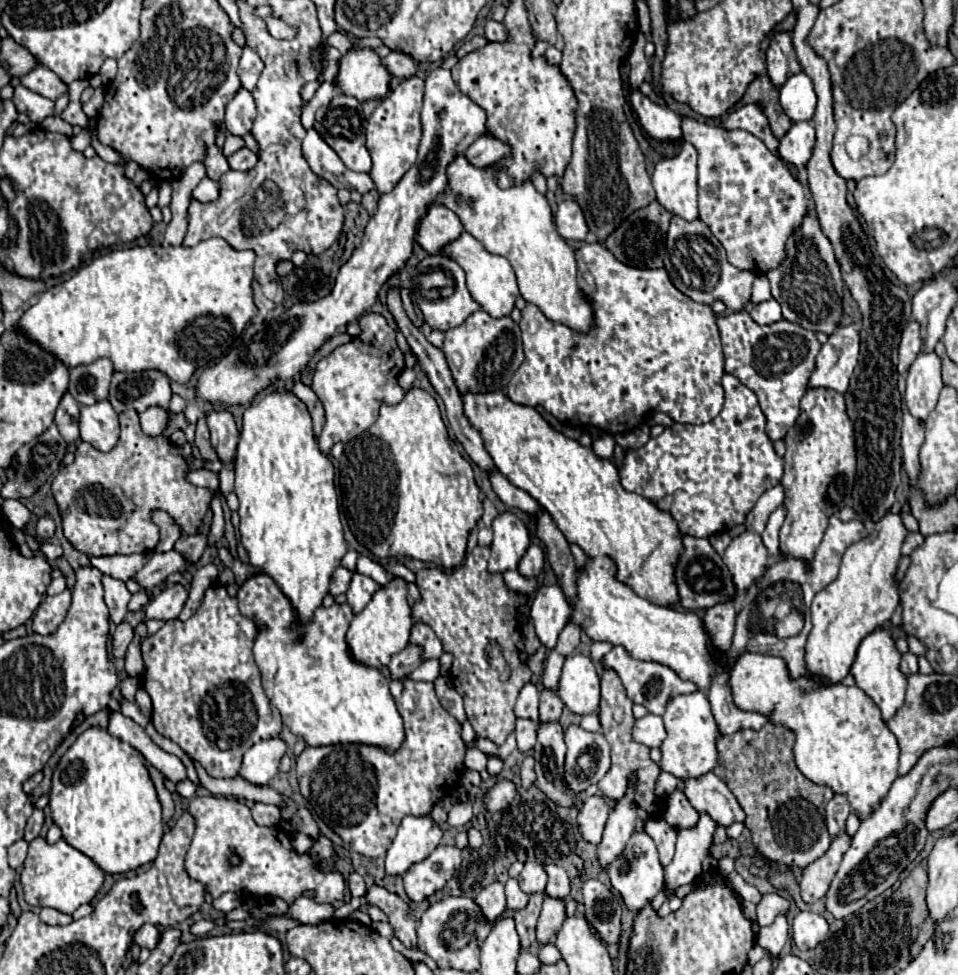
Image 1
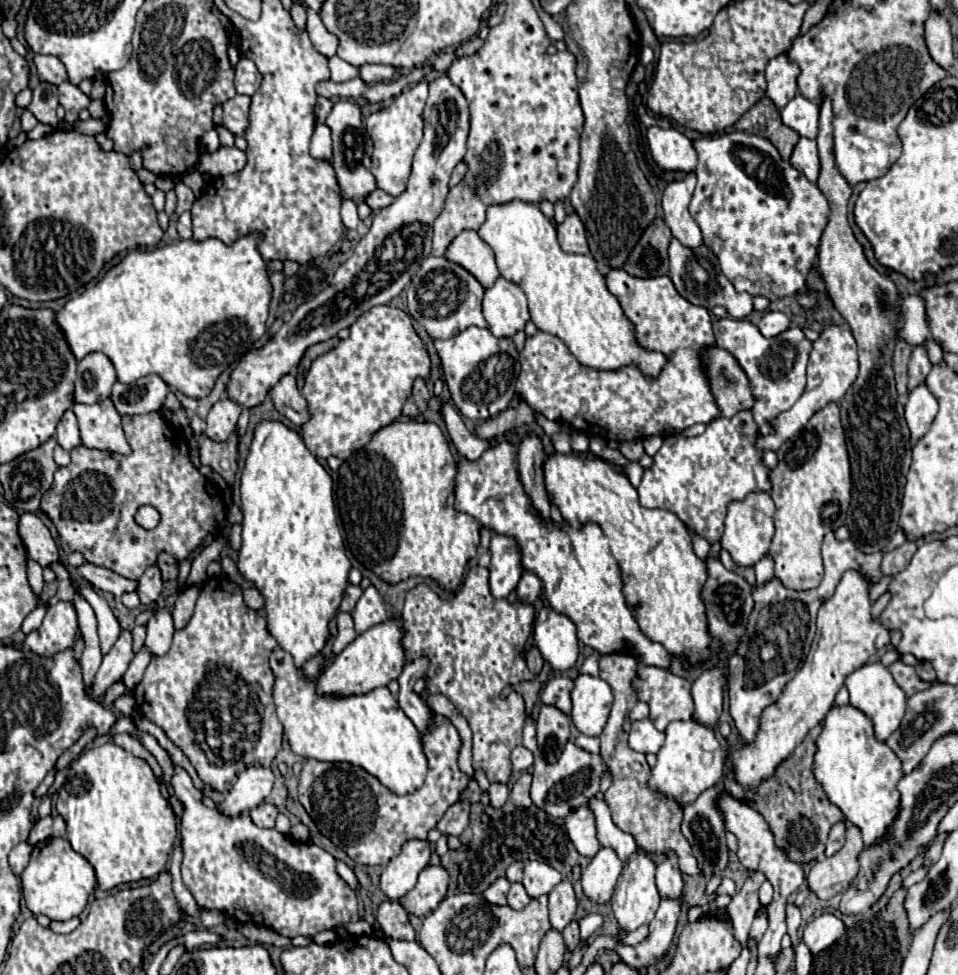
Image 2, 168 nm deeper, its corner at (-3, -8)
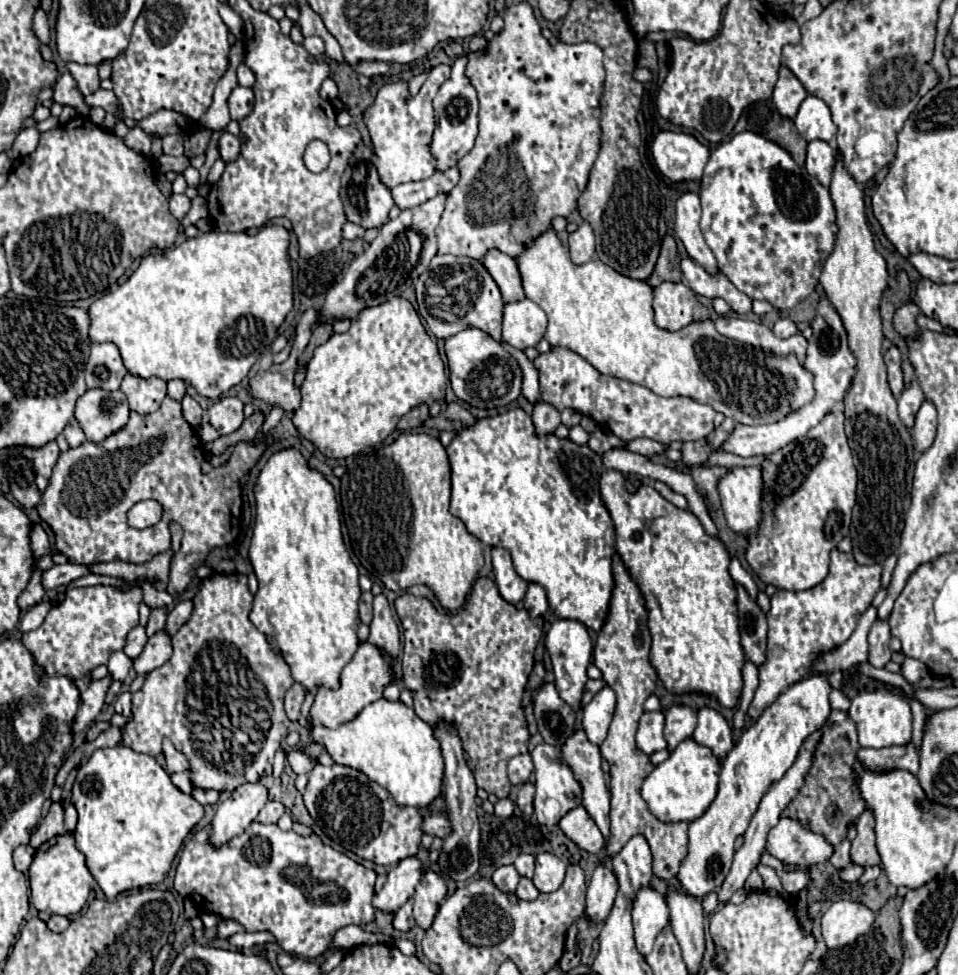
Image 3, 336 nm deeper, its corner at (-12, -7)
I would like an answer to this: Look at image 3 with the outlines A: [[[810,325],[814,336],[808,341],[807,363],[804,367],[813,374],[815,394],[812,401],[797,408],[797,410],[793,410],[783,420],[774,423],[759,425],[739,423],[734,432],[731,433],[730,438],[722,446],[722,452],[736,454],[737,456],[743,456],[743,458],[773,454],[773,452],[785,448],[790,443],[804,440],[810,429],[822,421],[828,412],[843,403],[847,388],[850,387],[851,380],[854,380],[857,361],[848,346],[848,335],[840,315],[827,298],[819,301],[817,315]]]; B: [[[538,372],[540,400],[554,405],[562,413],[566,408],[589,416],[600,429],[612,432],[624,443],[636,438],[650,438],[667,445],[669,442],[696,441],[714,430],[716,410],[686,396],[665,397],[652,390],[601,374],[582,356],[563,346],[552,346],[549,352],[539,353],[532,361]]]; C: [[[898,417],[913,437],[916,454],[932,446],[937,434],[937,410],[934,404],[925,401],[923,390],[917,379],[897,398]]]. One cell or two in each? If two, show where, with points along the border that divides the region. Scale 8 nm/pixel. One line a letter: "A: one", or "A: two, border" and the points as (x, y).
A: one
B: one
C: two, border (924, 400), (917, 409), (911, 431)

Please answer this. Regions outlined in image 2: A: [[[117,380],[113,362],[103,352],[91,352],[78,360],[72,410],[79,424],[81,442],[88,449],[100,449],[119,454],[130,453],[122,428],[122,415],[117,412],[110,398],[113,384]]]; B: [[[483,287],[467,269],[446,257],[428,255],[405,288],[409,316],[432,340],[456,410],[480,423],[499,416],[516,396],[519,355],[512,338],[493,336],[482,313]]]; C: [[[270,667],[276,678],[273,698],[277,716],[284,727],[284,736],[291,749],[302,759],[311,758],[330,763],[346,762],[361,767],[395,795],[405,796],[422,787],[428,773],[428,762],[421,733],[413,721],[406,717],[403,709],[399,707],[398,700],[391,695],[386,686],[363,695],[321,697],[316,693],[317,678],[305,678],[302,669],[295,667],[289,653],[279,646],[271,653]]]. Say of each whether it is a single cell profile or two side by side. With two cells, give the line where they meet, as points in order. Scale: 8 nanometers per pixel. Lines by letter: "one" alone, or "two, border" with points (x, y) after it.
A: two, border (109, 398), (102, 398), (90, 403), (74, 402)
B: two, border (487, 328), (473, 325), (467, 326), (449, 338), (432, 340)
C: one

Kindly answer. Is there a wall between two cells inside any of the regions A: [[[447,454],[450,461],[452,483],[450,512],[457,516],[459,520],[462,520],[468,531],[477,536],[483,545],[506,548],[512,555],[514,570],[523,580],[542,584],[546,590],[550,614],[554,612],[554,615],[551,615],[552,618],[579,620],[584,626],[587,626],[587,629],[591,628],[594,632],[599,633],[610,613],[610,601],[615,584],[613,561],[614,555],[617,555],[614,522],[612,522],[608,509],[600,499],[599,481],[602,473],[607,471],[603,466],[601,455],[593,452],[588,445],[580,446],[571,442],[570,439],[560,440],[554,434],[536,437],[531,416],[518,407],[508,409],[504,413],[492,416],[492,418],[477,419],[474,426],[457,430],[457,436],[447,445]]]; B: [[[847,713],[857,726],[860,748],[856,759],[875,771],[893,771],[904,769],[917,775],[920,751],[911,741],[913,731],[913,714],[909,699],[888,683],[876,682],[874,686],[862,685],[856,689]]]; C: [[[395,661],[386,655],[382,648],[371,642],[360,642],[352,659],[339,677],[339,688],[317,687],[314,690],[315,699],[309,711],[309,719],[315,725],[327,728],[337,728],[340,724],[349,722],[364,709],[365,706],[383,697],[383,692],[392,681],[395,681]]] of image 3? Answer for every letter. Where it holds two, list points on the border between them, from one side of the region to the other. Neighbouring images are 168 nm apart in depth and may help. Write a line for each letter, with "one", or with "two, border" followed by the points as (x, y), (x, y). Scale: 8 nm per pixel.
A: one
B: two, border (910, 742), (878, 748), (861, 747)
C: one

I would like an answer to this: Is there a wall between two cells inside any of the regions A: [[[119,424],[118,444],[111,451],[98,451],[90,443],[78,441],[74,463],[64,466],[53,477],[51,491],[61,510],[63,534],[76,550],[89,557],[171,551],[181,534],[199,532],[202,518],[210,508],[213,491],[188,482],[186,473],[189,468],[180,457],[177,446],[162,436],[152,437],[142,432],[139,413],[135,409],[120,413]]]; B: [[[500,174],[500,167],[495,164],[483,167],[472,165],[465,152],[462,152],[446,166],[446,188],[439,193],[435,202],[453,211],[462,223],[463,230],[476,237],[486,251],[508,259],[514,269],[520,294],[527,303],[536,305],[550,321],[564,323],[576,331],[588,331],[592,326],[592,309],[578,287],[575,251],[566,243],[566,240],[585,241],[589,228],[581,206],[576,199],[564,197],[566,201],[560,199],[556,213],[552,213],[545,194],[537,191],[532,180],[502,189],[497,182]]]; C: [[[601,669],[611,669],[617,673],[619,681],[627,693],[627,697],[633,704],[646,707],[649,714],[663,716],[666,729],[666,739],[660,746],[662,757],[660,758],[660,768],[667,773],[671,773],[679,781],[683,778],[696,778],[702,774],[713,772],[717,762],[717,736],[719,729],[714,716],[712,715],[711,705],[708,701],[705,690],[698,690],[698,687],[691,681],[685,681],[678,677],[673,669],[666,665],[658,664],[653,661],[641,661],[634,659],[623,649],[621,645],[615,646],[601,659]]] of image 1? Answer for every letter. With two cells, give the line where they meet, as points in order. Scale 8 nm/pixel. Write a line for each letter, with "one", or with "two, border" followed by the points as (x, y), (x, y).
A: two, border (183, 533), (165, 510), (156, 509), (150, 517), (158, 528), (155, 551)
B: two, border (554, 213), (552, 215), (554, 226), (565, 240)
C: two, border (697, 690), (674, 696), (665, 706), (663, 715)

